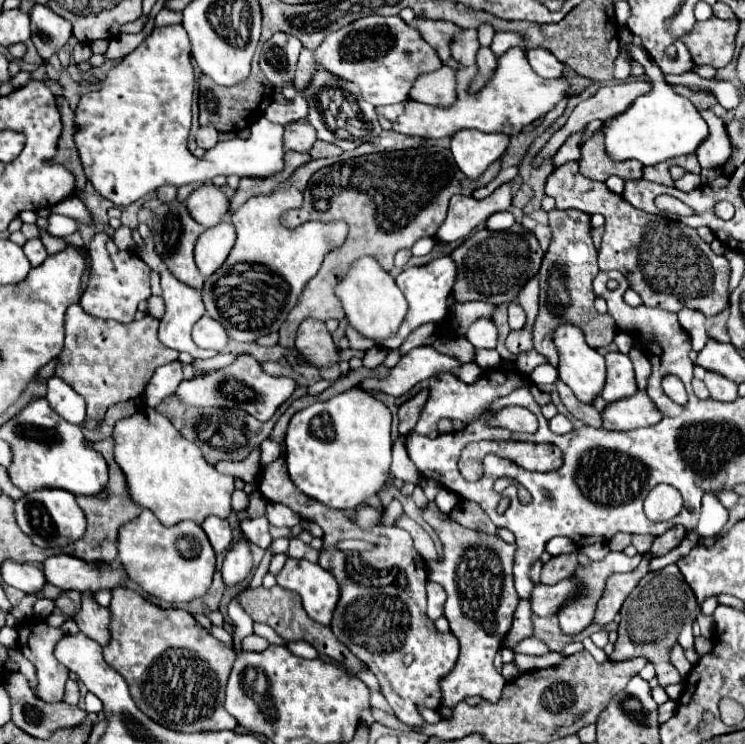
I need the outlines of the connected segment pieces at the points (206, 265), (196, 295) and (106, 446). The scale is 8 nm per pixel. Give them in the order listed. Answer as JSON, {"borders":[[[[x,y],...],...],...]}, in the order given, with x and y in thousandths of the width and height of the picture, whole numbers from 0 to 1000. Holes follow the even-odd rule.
{"borders":[[[[298,297],[290,305],[282,305],[268,313],[260,332],[260,348],[274,372],[287,367],[287,362],[293,362],[293,356],[303,351],[309,335],[314,332],[314,324],[317,313],[309,297]]],[[[220,362],[217,367],[217,402],[223,407],[223,421],[215,431],[215,445],[212,445],[212,453],[215,458],[223,464],[223,466],[231,466],[236,472],[250,472],[255,474],[258,480],[263,483],[279,483],[279,480],[287,480],[290,474],[282,472],[282,469],[268,469],[266,464],[260,464],[258,453],[255,453],[255,445],[260,440],[260,434],[274,423],[274,407],[271,407],[271,397],[266,388],[239,378],[226,362]]],[[[140,590],[140,593],[132,593],[132,595],[118,595],[118,598],[126,601],[132,609],[137,609],[137,614],[142,617],[148,644],[145,644],[142,657],[137,663],[132,663],[132,668],[102,668],[102,676],[110,681],[110,687],[115,692],[118,708],[115,708],[115,716],[105,727],[89,733],[89,735],[83,737],[83,742],[99,746],[99,749],[105,749],[110,754],[118,754],[118,757],[126,757],[126,754],[148,757],[150,751],[156,751],[156,722],[158,722],[161,706],[183,698],[191,684],[185,679],[180,679],[174,673],[174,668],[169,665],[166,636],[161,633],[161,628],[156,625],[156,620],[150,614],[150,601],[153,601],[150,590]],[[156,695],[158,695],[158,711],[156,711]]]]}

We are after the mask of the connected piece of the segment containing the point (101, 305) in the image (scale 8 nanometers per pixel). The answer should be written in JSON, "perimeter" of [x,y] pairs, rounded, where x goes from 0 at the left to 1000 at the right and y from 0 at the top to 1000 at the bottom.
{"perimeter":[[[142,313],[123,319],[118,340],[123,356],[118,383],[107,399],[110,415],[132,429],[153,429],[161,434],[180,431],[185,407],[201,399],[201,359],[180,337],[161,337]]]}

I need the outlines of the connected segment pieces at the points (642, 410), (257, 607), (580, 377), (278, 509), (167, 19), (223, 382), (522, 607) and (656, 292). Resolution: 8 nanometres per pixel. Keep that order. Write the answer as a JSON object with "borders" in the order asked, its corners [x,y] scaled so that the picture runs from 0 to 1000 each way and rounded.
{"borders":[[[[864,526],[824,539],[808,552],[811,574],[824,579],[846,579],[881,571],[886,563],[889,555],[883,555],[883,547],[878,544],[878,539],[872,539],[872,534]]],[[[368,786],[365,792],[357,792],[357,789],[333,789],[333,792],[325,792],[319,797],[319,808],[325,813],[325,819],[341,832],[341,835],[349,835],[349,837],[357,837],[362,840],[376,856],[381,856],[384,862],[411,862],[416,867],[421,867],[421,872],[427,878],[435,878],[440,880],[443,886],[448,888],[456,888],[462,891],[472,905],[481,905],[489,894],[464,872],[464,867],[459,867],[448,851],[443,848],[443,843],[435,843],[435,840],[427,840],[424,835],[419,835],[411,821],[405,819],[405,810],[403,810],[403,802],[400,797],[395,794],[384,794],[379,792],[376,786]]],[[[754,437],[754,440],[746,440],[741,445],[741,458],[749,469],[749,477],[752,477],[752,509],[770,526],[770,531],[781,539],[781,542],[792,542],[811,520],[811,512],[813,512],[813,485],[805,474],[800,474],[800,469],[789,466],[787,456],[784,456],[784,448],[779,440],[773,437]]],[[[360,676],[360,681],[357,681],[357,698],[365,706],[370,706],[370,708],[395,708],[395,706],[403,703],[400,692],[395,692],[381,679],[370,679],[370,676]]],[[[217,12],[212,20],[209,20],[209,26],[207,26],[207,31],[209,31],[209,36],[220,36],[220,34],[234,34],[234,31],[242,31],[244,28],[244,17],[242,15],[231,15],[231,12]]],[[[325,474],[317,488],[285,499],[279,504],[244,512],[236,531],[255,547],[319,547],[344,560],[346,566],[360,566],[370,555],[370,550],[395,528],[400,515],[389,507],[365,507],[352,491],[338,480]]],[[[698,808],[693,824],[690,824],[690,840],[679,856],[679,870],[687,872],[690,864],[698,864],[701,859],[711,856],[714,853],[714,835],[711,835],[711,827],[714,827],[714,819],[711,819],[711,810],[709,808]]],[[[762,216],[738,233],[733,243],[733,262],[746,267],[749,281],[779,281],[784,286],[811,289],[811,319],[803,335],[805,362],[830,362],[838,372],[843,372],[846,386],[870,413],[886,413],[899,421],[910,421],[923,413],[945,421],[948,426],[964,423],[977,413],[977,351],[961,343],[953,329],[940,321],[934,308],[905,294],[851,281],[811,246],[787,241],[776,230],[773,216]]]]}

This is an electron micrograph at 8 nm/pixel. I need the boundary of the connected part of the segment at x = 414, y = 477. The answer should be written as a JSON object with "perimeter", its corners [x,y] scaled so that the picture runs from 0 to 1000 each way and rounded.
{"perimeter":[[[537,590],[529,595],[526,609],[529,609],[529,617],[526,617],[526,625],[523,625],[523,638],[534,641],[540,647],[550,647],[550,649],[561,652],[564,649],[564,638],[556,630],[556,622],[550,620],[550,614],[548,614],[542,598],[537,595]]]}

